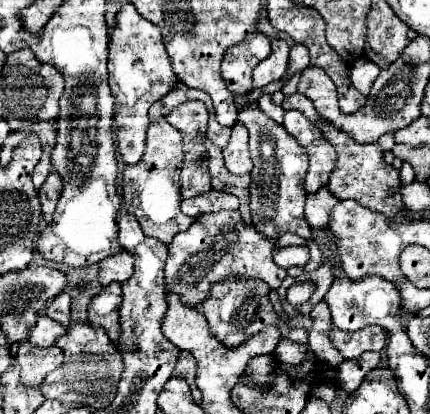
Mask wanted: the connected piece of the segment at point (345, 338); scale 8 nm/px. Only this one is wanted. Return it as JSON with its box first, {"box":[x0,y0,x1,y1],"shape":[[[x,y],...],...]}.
{"box":[330,324,388,360],"shape":[[[334,324],[330,326],[330,340],[346,360],[356,360],[366,350],[380,352],[386,346],[386,338],[388,332],[382,326],[366,326],[356,332],[344,332]]]}

